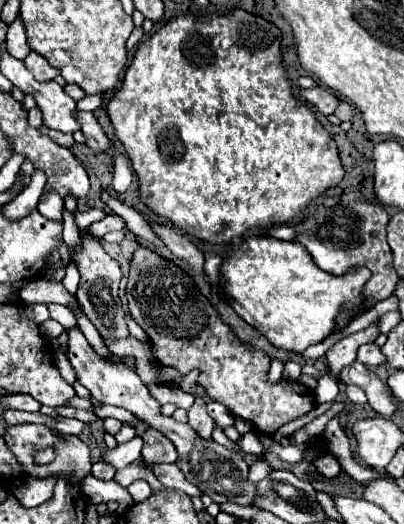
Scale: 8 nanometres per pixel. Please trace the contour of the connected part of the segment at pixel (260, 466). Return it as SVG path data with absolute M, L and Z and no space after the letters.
M263 452L263 454L259 456L259 460L251 464L251 470L249 470L248 476L253 480L253 482L261 482L263 478L267 478L267 476L273 472L273 468L269 466L265 454L267 454L267 452Z

